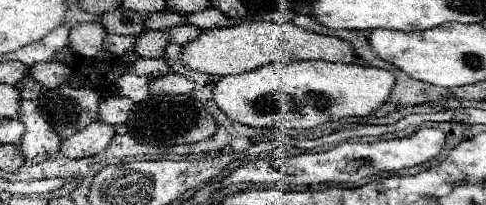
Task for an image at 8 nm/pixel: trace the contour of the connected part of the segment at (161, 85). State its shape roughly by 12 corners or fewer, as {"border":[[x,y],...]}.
{"border":[[167,74],[153,80],[149,92],[189,94],[193,80]]}

